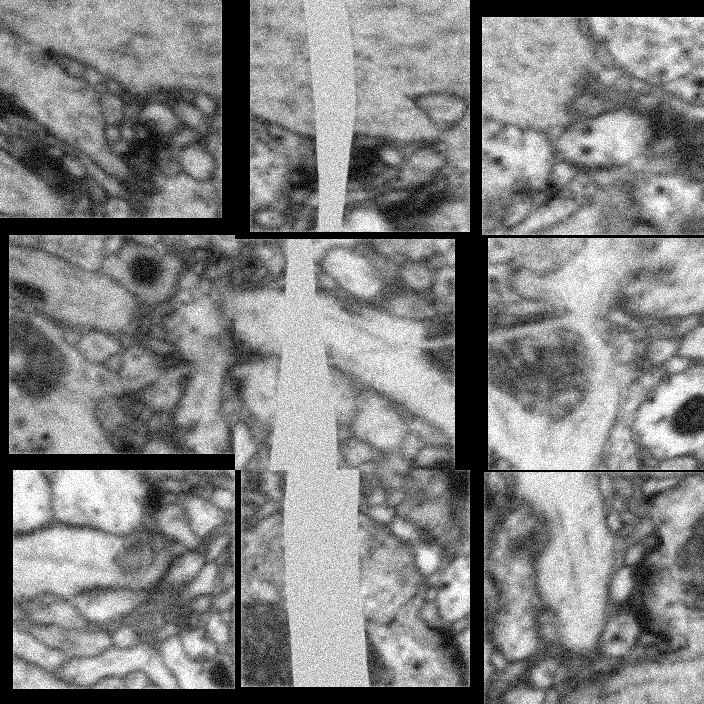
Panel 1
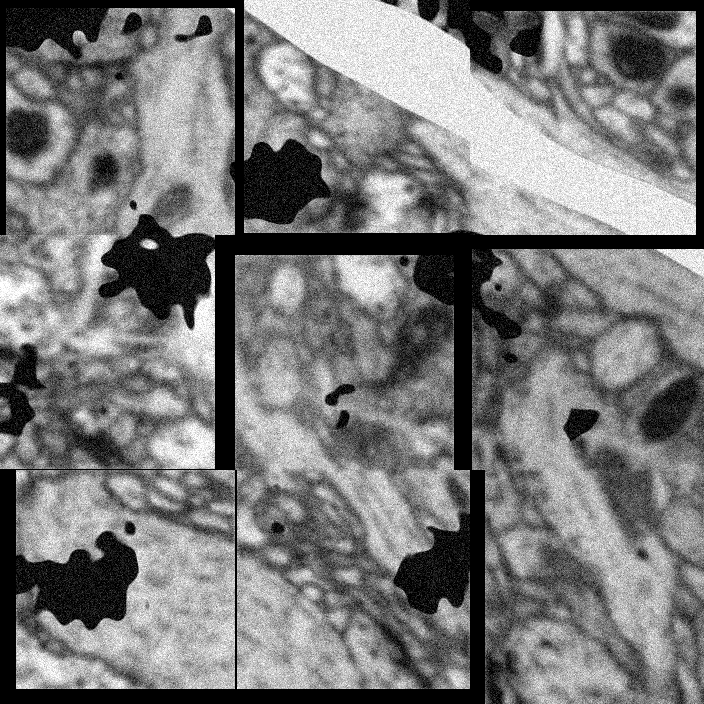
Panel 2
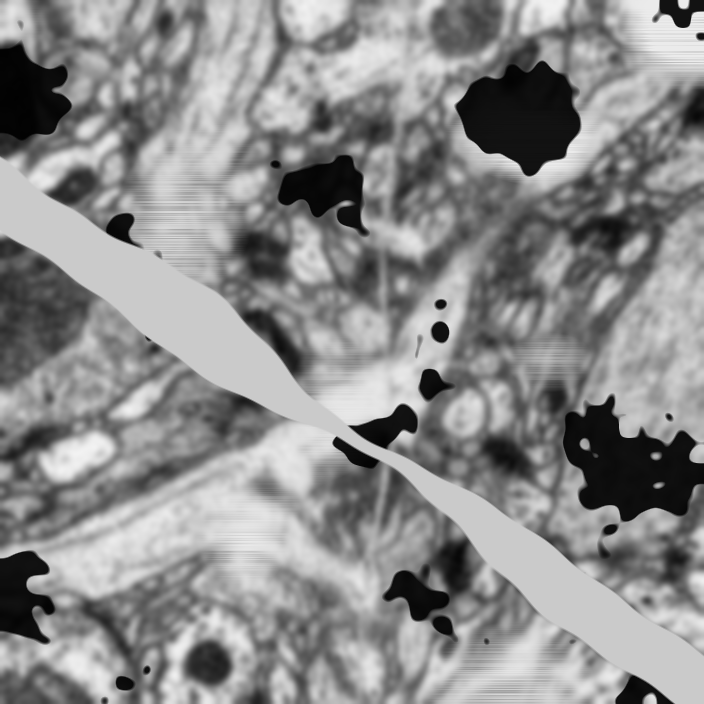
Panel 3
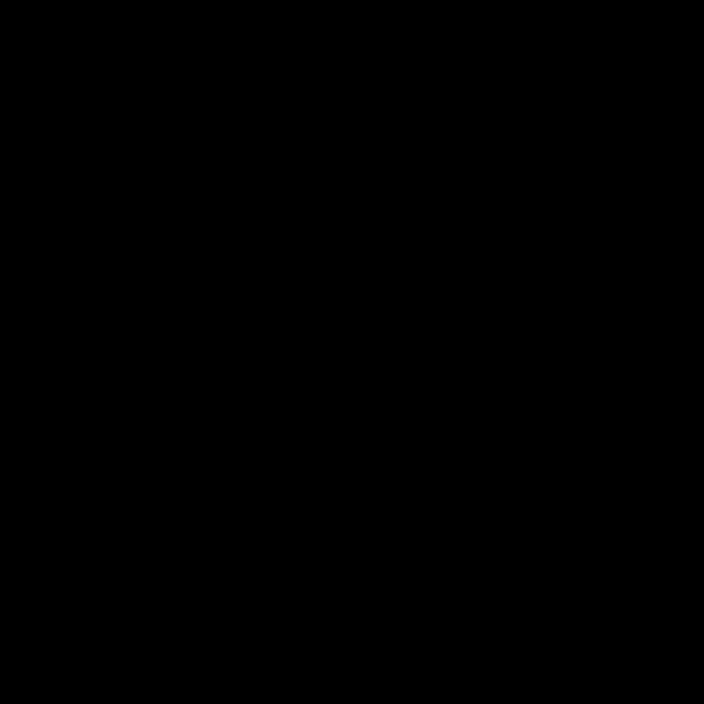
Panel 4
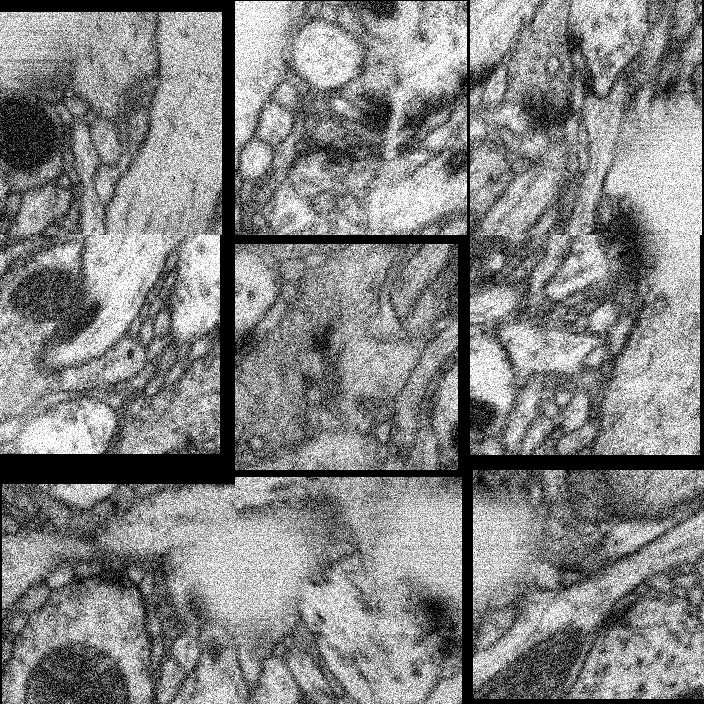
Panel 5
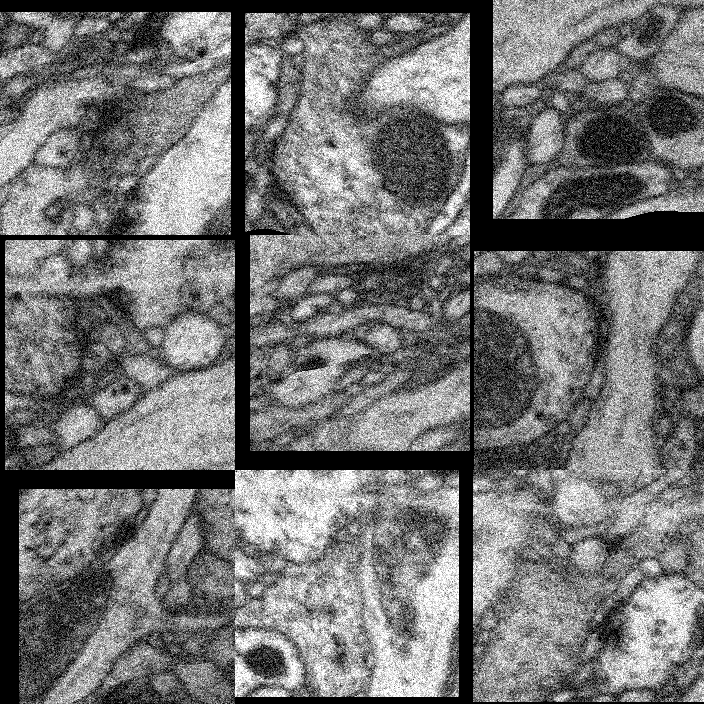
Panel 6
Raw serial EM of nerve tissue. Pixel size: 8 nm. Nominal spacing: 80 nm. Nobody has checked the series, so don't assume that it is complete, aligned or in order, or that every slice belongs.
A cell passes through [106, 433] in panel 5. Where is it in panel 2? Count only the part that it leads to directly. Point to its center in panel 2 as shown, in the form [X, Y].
[286, 70]

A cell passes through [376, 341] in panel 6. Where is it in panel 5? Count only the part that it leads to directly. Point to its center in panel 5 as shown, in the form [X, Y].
[541, 350]

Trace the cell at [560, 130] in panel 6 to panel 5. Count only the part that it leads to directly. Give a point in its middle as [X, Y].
[40, 206]

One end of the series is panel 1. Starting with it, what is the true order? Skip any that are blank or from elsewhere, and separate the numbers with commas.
1, 3, 2, 6, 5

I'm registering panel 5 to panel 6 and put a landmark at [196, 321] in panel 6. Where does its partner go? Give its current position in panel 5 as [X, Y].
[349, 50]

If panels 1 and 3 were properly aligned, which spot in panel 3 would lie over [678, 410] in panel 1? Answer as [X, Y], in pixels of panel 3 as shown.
[216, 644]

